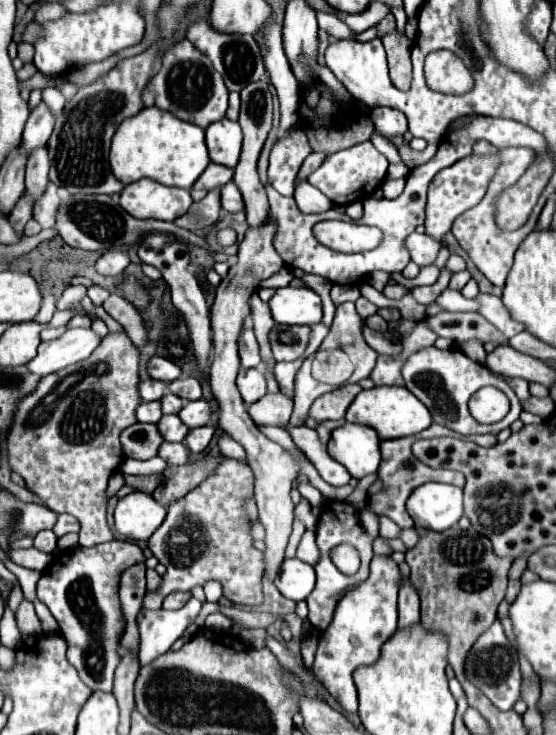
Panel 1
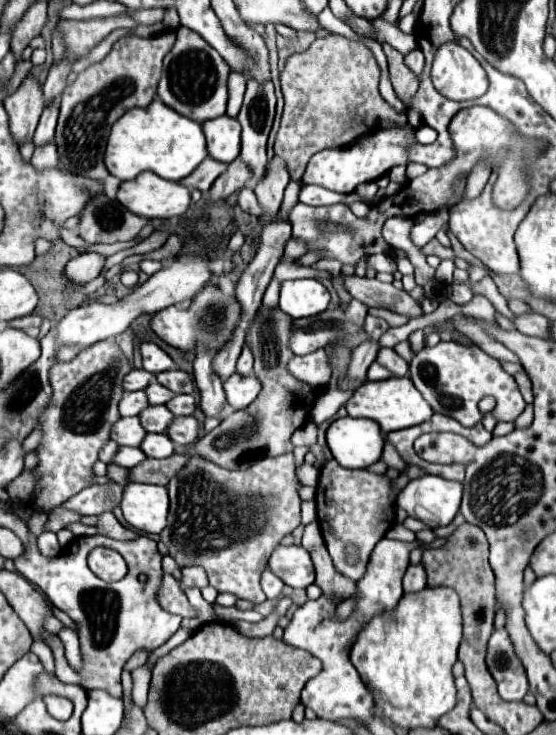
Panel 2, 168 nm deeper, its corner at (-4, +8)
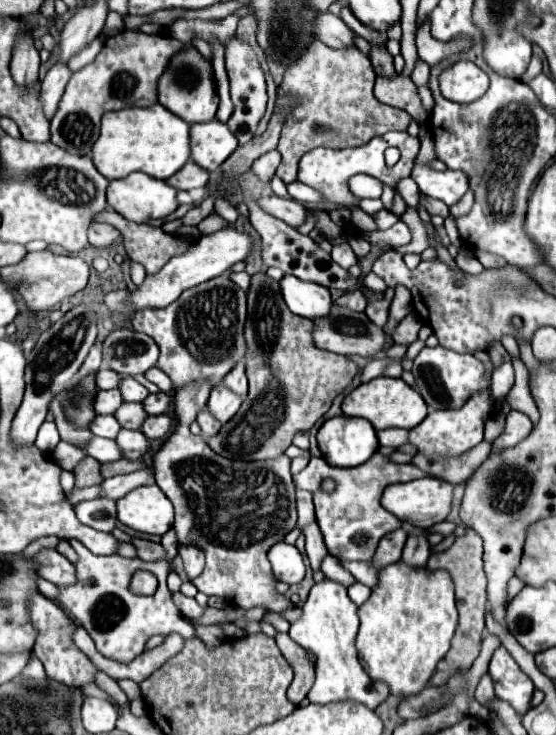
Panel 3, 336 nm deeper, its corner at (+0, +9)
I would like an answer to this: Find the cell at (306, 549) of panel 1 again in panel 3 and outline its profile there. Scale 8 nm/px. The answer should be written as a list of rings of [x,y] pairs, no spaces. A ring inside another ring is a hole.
[[[331,579],[315,583],[303,605],[303,617],[289,629],[289,637],[297,645],[315,653],[317,679],[307,695],[311,703],[323,705],[331,701],[343,701],[347,697],[367,705],[369,709],[375,709],[389,697],[387,685],[383,685],[383,681],[371,681],[371,677],[365,673],[365,669],[357,659],[357,649],[355,649],[357,629],[359,629],[357,605],[349,601],[347,589]]]

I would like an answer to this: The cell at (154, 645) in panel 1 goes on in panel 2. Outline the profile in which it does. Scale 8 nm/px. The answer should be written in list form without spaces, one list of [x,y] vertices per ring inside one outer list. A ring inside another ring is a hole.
[[[147,664],[135,668],[131,672],[133,676],[133,700],[137,702],[137,706],[145,706],[147,700],[147,690],[149,690],[149,682],[151,682],[151,670]]]

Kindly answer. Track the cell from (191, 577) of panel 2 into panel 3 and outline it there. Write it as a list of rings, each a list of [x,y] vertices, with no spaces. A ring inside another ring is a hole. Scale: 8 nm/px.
[[[177,543],[177,551],[179,551],[179,557],[185,563],[185,571],[187,571],[189,579],[199,577],[203,567],[205,567],[203,551],[199,547],[195,547],[195,545],[181,545],[181,543]]]

